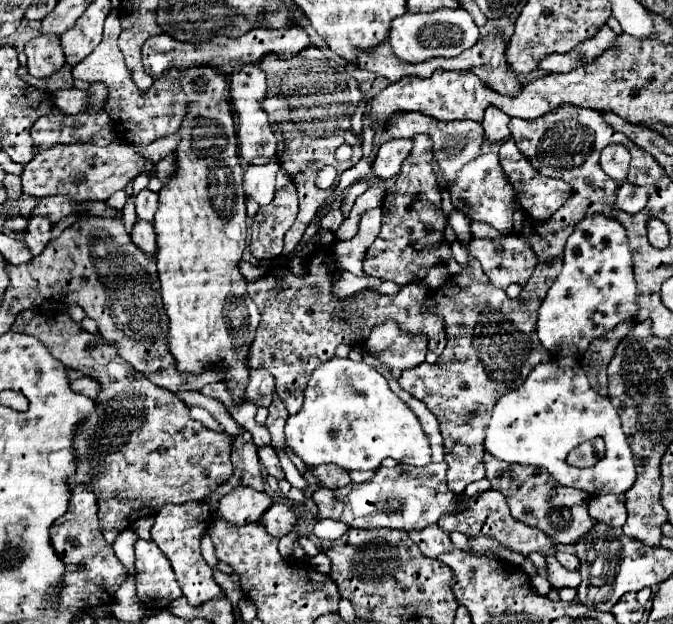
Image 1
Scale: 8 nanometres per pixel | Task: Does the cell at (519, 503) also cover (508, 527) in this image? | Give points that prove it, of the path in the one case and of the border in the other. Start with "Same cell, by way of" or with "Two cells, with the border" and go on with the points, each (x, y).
Two cells, with the border (491, 489), (497, 490), (505, 496), (505, 501), (509, 506), (509, 513), (517, 521), (524, 522), (525, 525), (541, 530), (541, 533), (548, 537)

